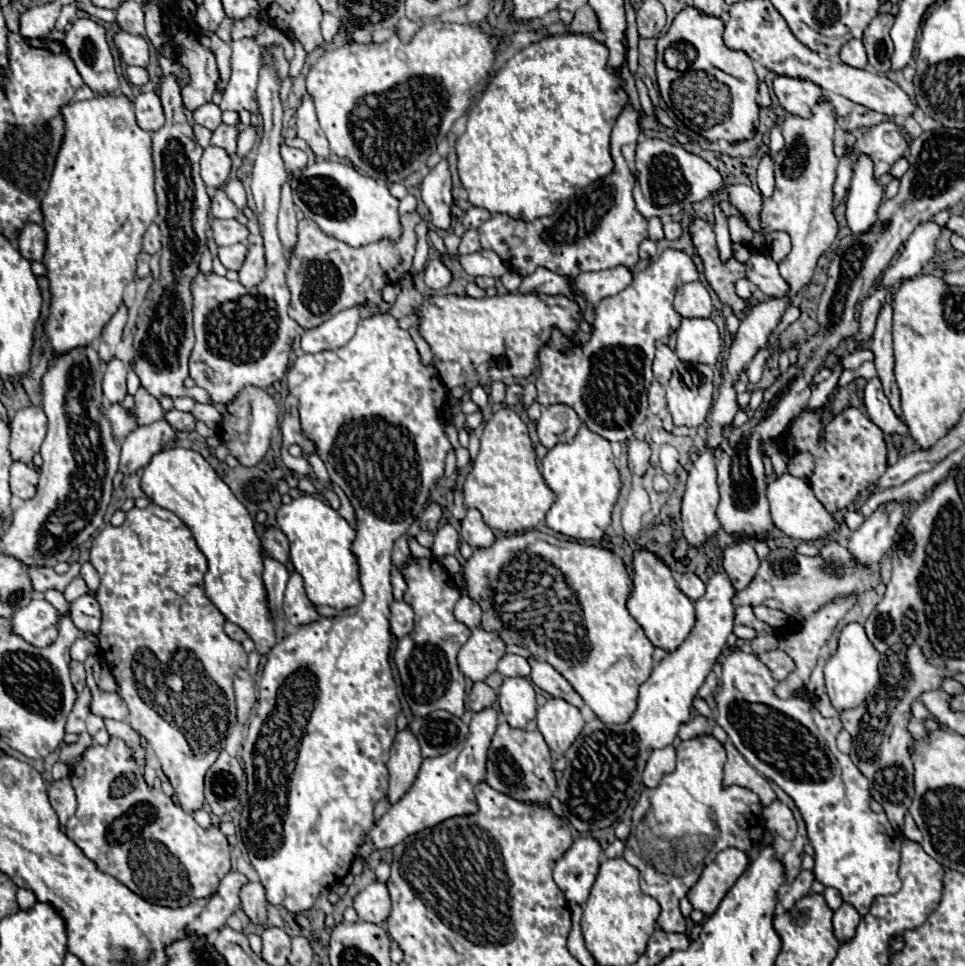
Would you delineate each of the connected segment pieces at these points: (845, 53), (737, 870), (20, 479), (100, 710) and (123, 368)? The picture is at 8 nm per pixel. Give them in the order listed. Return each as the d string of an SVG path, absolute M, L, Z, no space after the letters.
M850 40L840 50L840 60L852 68L866 68L866 52L862 40Z
M738 848L722 850L712 864L708 864L700 880L688 890L688 898L694 908L702 910L706 916L714 914L714 908L722 902L722 896L730 890L730 884L742 876L750 864L750 856Z
M12 462L10 466L10 490L14 496L28 500L36 494L36 484L38 484L38 472L28 468L22 462Z
M96 655L89 656L84 662L86 668L86 684L92 694L92 702L90 702L90 712L100 716L100 718L114 718L114 720L124 720L128 716L128 708L124 704L124 700L118 694L112 692L104 692L96 686L94 682L92 667L97 662Z
M112 360L106 364L102 390L104 390L104 396L110 404L120 404L126 398L126 374L128 374L128 370L130 370L130 366L120 362L120 360Z

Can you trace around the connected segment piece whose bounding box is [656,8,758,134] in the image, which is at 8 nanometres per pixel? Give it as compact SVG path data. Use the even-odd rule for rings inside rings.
M684 8L674 18L668 34L657 39L656 75L660 94L672 110L678 110L673 111L675 115L688 128L699 134L702 134L700 130L722 124L730 116L732 96L728 88L758 88L754 62L744 52L726 48L722 32L724 24L720 18L700 14L700 10L696 8ZM676 42L686 42L698 50L698 58L684 72L668 68L664 62L664 50Z

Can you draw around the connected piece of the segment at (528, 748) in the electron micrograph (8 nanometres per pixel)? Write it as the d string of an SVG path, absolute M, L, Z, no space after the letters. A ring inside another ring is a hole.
M502 722L492 738L486 764L486 784L490 788L526 804L550 806L550 798L556 792L556 776L552 768L552 754L544 742L544 736L536 732L526 732L512 728L508 722Z

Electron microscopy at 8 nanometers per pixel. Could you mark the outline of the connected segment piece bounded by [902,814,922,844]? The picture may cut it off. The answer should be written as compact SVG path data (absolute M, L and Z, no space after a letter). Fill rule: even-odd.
M906 814L906 826L904 826L902 834L904 834L906 840L912 840L912 842L916 842L916 844L922 842L922 834L920 834L920 830L918 830L918 826L916 826L916 822L912 820L910 814Z

